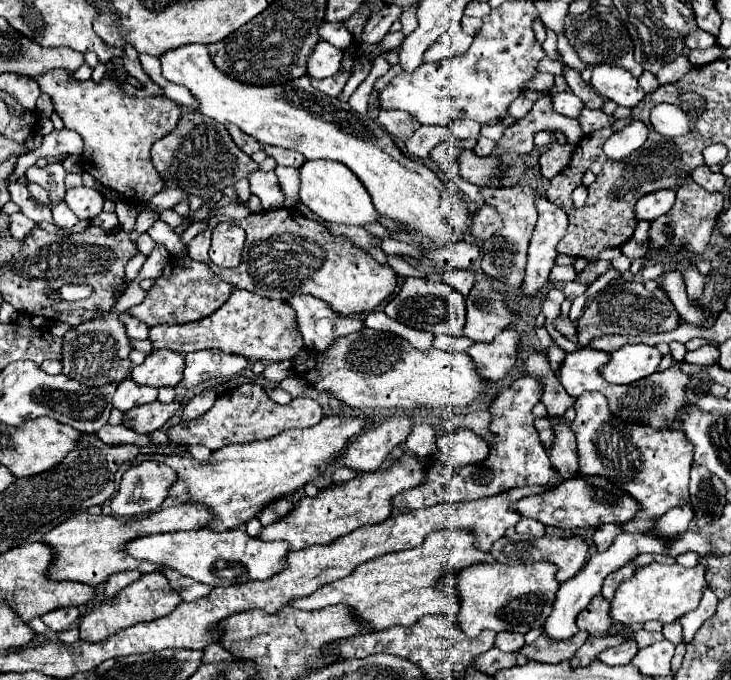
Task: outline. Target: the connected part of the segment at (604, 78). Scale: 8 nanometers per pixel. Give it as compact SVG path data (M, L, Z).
M601 65L591 67L591 71L593 71L591 79L593 89L601 97L617 103L619 107L635 107L645 97L645 91L639 87L637 79L621 67Z

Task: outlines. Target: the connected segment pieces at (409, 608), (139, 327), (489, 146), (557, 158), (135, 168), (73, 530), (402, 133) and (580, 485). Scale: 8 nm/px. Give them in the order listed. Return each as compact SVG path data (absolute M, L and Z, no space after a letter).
M437 531L433 535L427 535L423 545L399 553L385 553L367 563L361 563L361 567L357 567L357 571L347 575L345 579L327 583L309 597L293 599L291 605L297 609L323 609L327 605L347 605L365 631L385 631L395 625L411 627L423 615L445 613L455 617L459 603L451 595L451 591L439 589L441 575L445 571L469 567L479 561L491 563L493 559L489 553L481 553L473 547L473 535L465 531Z
M127 311L121 313L119 319L121 319L123 325L127 327L127 335L129 335L129 337L135 337L135 339L147 339L147 329L149 329L149 327L147 327L145 323L141 323L139 319L133 319L131 315L127 315Z
M480 135L478 143L473 151L478 156L487 156L492 151L493 147L495 147L495 143L496 141L487 139L486 137Z
M553 143L547 151L541 153L539 157L539 169L541 169L541 175L545 179L553 179L553 175L557 175L559 171L565 169L565 163L569 163L569 155L573 153L573 147L569 147L569 143L565 145L559 145L559 143Z
M55 69L45 75L35 77L41 93L51 97L55 113L61 117L67 129L77 131L85 141L85 151L81 155L85 173L93 175L107 189L125 195L123 199L131 205L149 201L165 185L157 175L149 151L151 145L171 133L181 119L181 105L167 99L165 95L149 97L129 97L123 93L119 81L107 73L103 81L95 83L77 81L65 69Z
M169 507L155 511L151 515L129 519L121 523L115 517L107 515L91 515L87 511L63 521L59 527L51 529L47 535L43 535L43 543L47 543L55 551L55 561L47 569L47 577L53 581L75 581L85 585L99 585L109 579L113 573L121 573L127 569L139 569L143 573L159 571L163 565L155 565L149 561L137 561L131 555L125 555L121 547L137 537L151 535L151 533L169 533L169 531L181 531L181 529L199 529L205 525L205 519L209 519L209 511L205 507Z
M379 111L379 123L401 141L407 141L419 127L419 123L411 115L405 115L405 111Z
M571 477L553 491L519 499L517 503L513 503L513 511L517 511L521 517L537 519L547 527L577 529L577 527L599 527L603 523L627 523L639 511L639 503L627 497L619 487L615 487L607 479Z

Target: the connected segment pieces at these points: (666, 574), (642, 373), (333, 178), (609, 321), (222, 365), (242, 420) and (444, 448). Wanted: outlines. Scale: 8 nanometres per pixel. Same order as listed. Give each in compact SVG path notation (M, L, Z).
M651 563L641 567L629 581L617 587L611 599L609 615L615 623L623 623L623 625L643 625L653 619L661 623L673 623L675 619L683 617L685 613L693 611L699 605L703 587L707 587L703 565L695 565L687 569L677 563L675 565Z
M643 343L623 345L609 355L609 361L601 367L601 377L613 385L635 383L655 373L661 357L663 355L657 351L657 347L649 347Z
M305 161L299 169L299 197L315 215L329 223L343 225L363 225L367 221L377 221L379 213L371 203L371 195L365 191L363 183L349 171L349 167L337 161Z
M625 281L607 285L577 319L577 343L581 347L589 345L593 337L601 335L639 335L639 333L661 333L661 289L647 291L643 283Z
M195 351L185 355L187 367L179 387L193 389L199 383L213 381L213 379L229 379L239 375L249 359L239 359L239 355L221 355L221 351Z
M247 383L221 393L217 397L217 403L205 415L169 427L167 437L171 439L171 443L185 443L185 445L201 443L211 451L217 451L223 445L253 443L253 441L271 439L287 429L313 427L321 417L323 417L323 409L315 399L293 399L289 405L277 405L275 401L267 399L267 393L263 391L261 385Z
M457 427L441 435L441 439L437 439L437 449L439 449L437 457L449 469L457 469L483 461L489 451L489 443L477 433L473 433L471 429Z

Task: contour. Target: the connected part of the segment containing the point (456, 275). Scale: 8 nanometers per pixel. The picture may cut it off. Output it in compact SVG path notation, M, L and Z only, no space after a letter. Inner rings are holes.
M449 271L443 275L443 281L447 285L451 285L453 289L457 289L465 299L469 295L469 291L473 289L473 283L475 283L477 275L471 273L471 271Z

